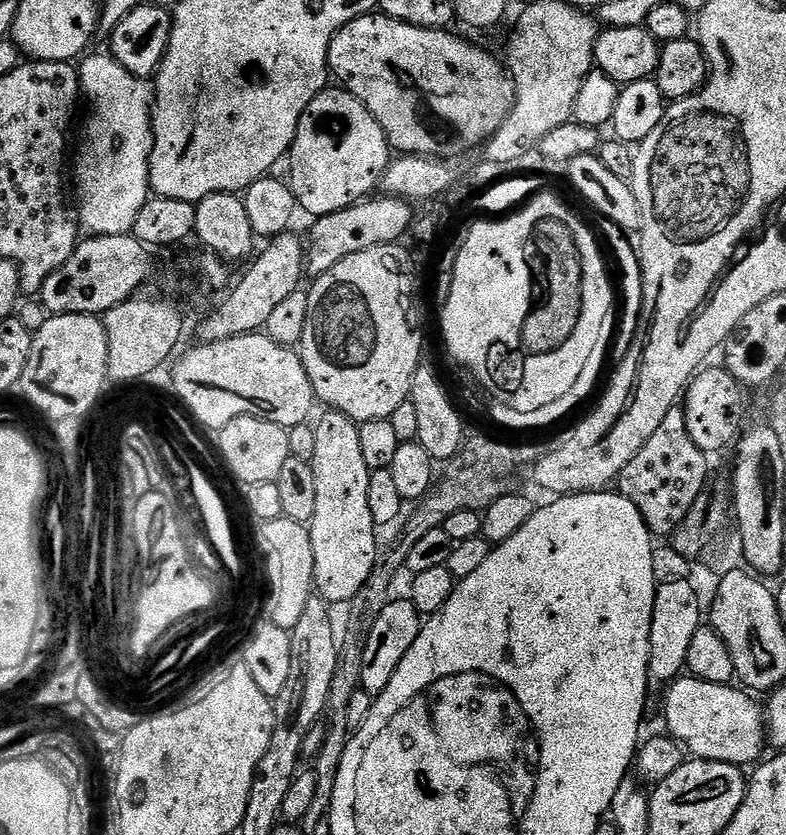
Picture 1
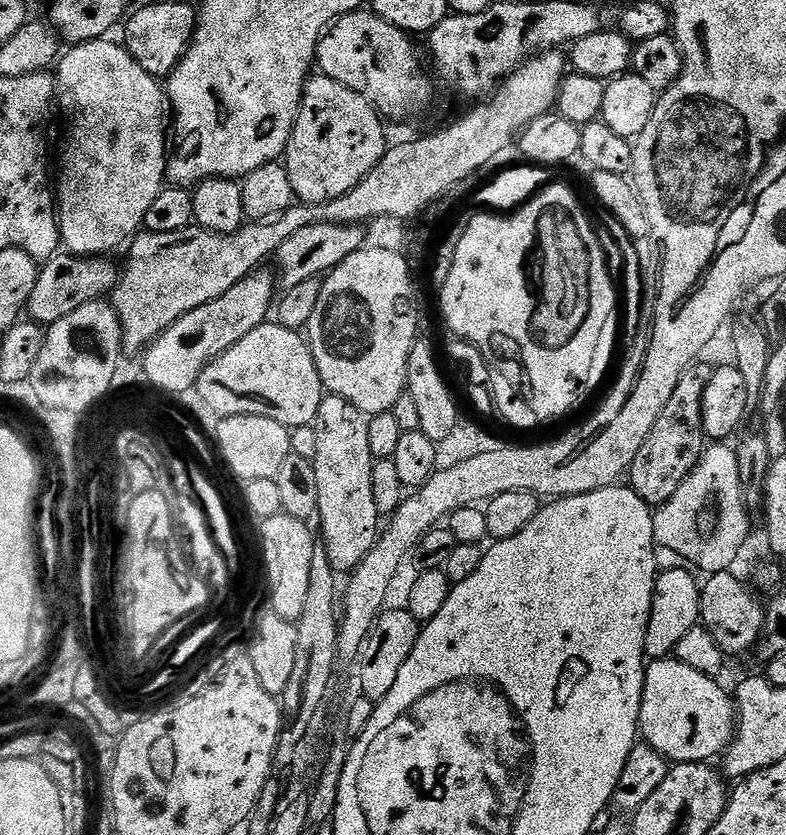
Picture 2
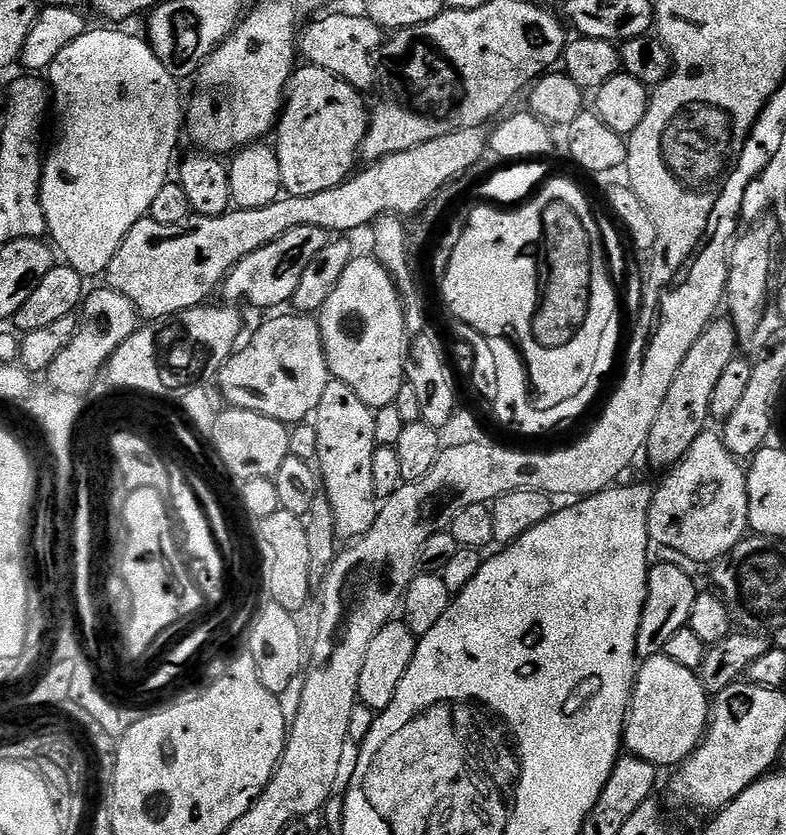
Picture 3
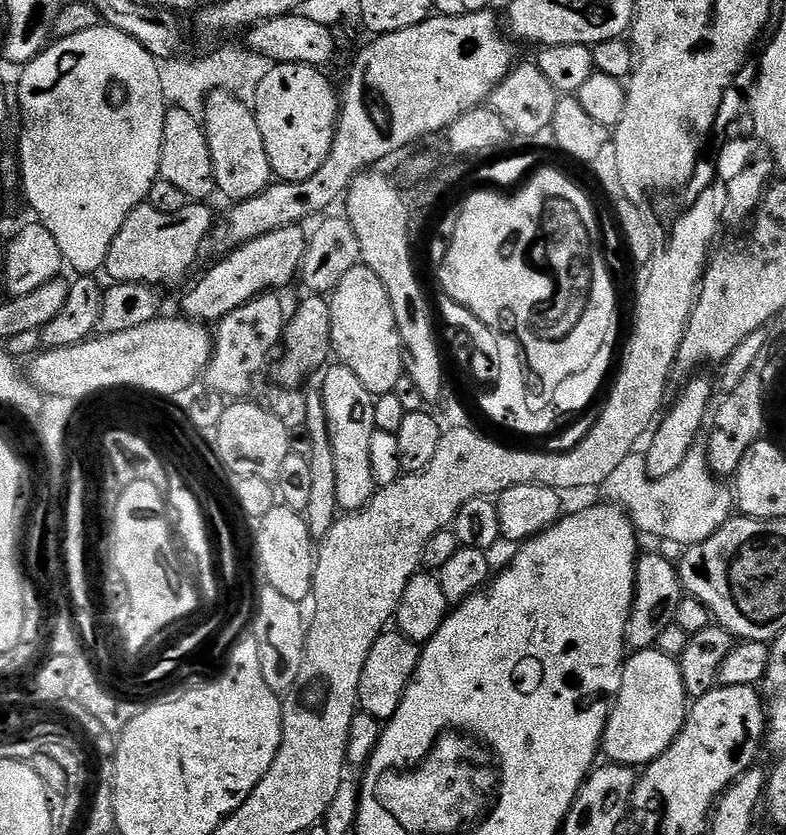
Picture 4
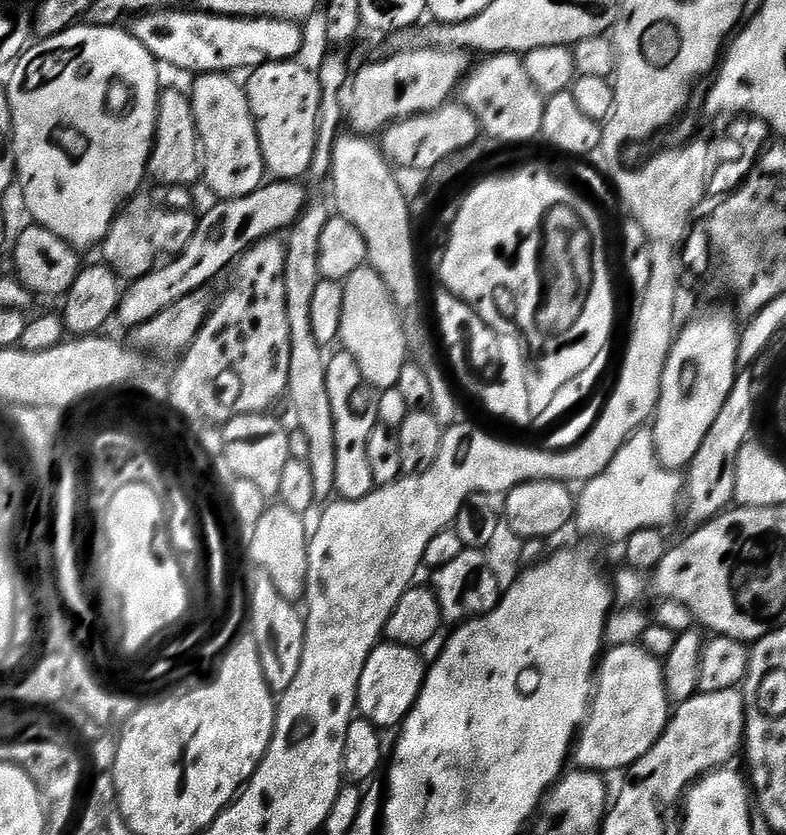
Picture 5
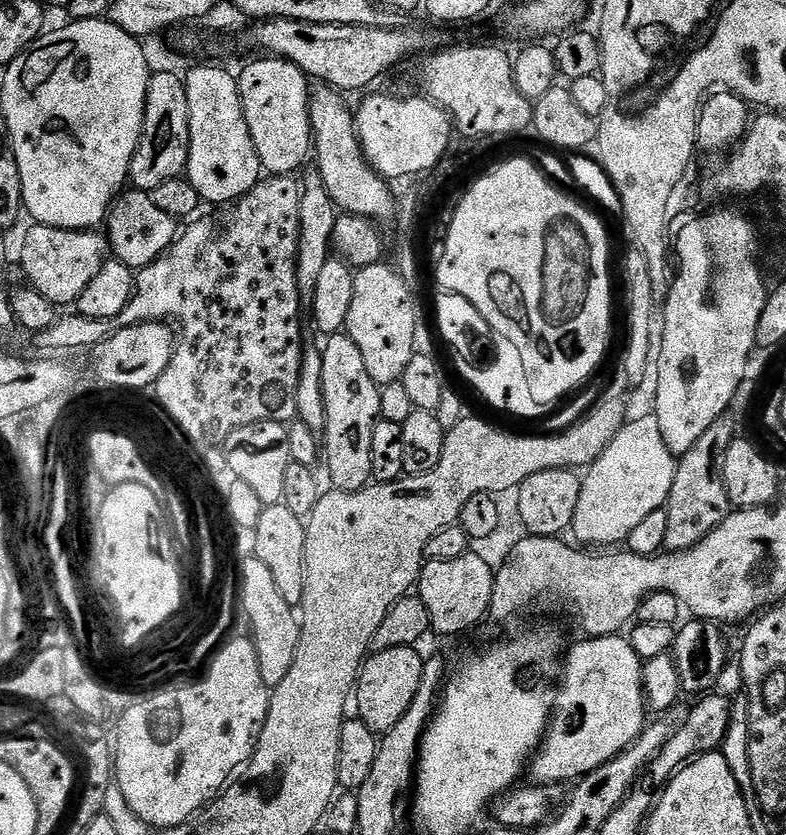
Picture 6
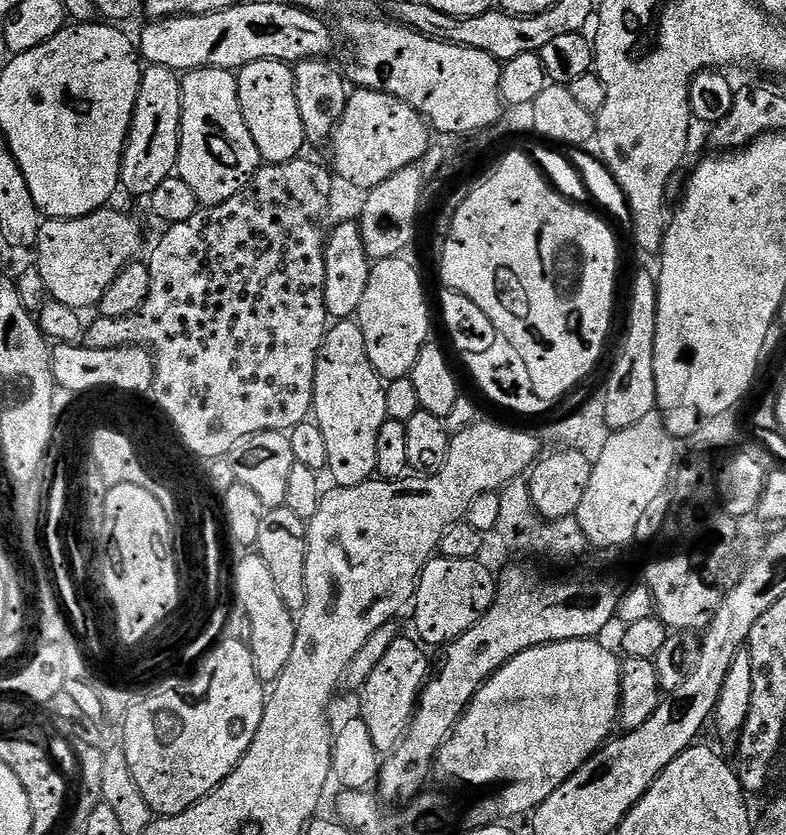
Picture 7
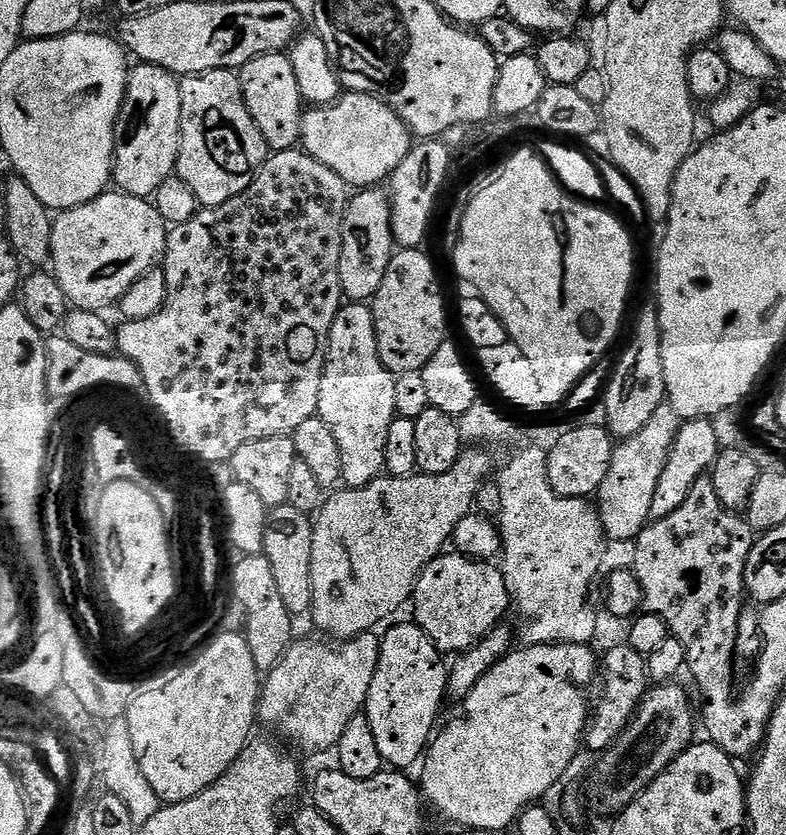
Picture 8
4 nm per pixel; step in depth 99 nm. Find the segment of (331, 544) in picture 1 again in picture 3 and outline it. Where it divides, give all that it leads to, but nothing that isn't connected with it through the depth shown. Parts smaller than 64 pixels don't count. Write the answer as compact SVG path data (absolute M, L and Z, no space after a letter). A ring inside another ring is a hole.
M329 379L326 390L322 394L322 402L318 402L314 413L314 423L318 430L318 475L322 481L323 495L328 497L334 510L334 526L336 535L341 541L351 542L366 535L370 526L374 526L378 511L378 497L374 490L374 450L377 448L374 438L374 418L376 413L346 382Z

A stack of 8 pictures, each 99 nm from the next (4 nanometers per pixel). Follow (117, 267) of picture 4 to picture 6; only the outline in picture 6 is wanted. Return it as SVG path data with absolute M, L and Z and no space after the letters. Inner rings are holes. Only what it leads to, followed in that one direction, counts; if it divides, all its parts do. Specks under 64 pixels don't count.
M135 190L125 191L116 197L106 221L110 252L115 259L133 270L145 268L166 251L178 235L178 221L154 206L151 195Z

